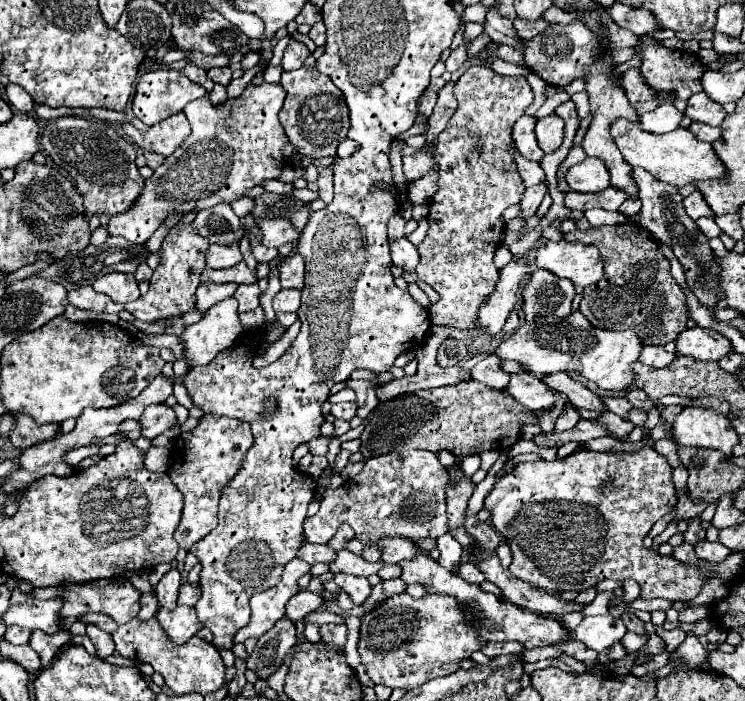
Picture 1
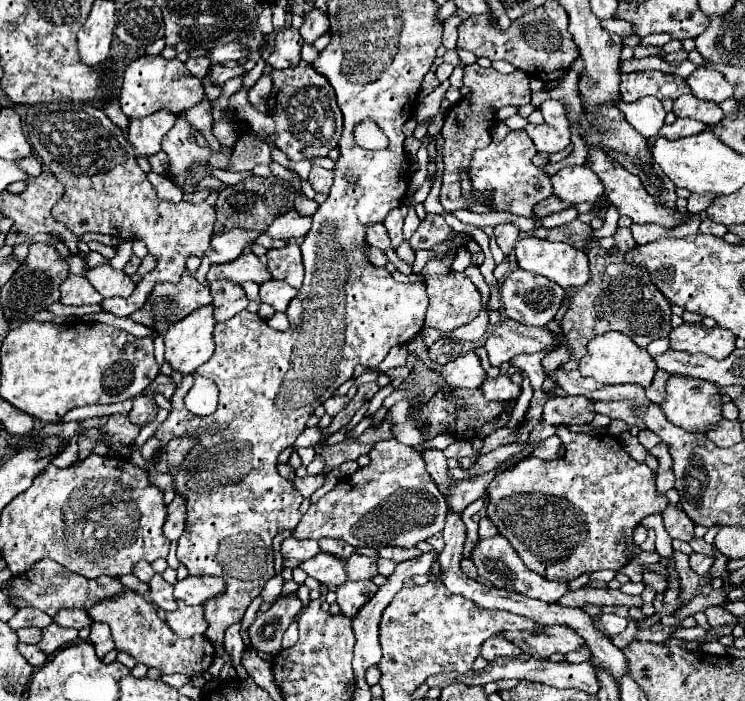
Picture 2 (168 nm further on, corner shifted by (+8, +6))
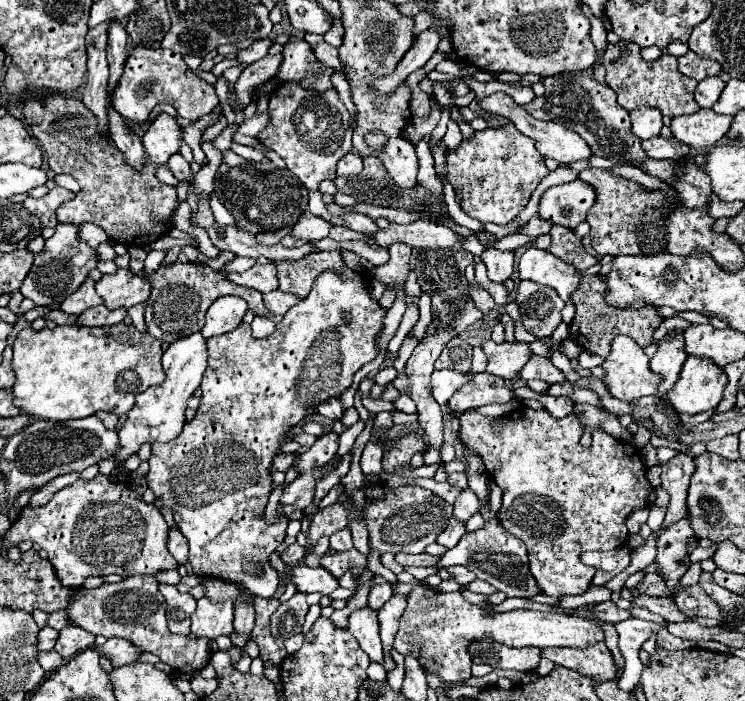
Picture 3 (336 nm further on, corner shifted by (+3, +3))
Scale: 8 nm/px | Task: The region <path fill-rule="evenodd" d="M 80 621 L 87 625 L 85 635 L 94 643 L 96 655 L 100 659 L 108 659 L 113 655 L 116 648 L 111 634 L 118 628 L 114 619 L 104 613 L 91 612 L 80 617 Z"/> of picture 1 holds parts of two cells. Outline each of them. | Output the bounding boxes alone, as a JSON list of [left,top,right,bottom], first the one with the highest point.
[[80,613,118,634],[85,624,116,659]]

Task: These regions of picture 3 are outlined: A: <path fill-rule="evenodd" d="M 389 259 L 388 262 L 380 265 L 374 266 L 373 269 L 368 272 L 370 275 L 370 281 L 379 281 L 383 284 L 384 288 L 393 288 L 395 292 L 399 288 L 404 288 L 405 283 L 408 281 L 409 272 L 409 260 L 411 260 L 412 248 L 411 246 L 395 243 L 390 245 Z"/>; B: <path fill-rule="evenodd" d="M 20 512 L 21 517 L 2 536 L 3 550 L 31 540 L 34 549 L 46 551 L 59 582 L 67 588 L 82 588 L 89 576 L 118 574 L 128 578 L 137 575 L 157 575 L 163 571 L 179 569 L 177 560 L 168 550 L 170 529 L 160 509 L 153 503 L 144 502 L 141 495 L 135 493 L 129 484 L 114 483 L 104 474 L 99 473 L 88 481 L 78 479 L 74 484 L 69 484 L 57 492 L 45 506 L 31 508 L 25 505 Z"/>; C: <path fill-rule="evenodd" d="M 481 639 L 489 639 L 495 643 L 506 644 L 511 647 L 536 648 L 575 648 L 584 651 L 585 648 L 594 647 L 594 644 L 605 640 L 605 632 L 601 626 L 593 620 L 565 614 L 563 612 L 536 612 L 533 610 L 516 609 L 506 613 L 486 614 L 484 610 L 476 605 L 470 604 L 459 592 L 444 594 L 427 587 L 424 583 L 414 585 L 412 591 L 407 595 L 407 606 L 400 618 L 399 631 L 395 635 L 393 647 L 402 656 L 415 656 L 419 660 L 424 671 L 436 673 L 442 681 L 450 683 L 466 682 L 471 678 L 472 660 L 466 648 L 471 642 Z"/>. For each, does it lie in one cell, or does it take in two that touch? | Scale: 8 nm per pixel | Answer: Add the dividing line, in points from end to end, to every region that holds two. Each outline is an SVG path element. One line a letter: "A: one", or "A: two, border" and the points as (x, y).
A: one
B: one
C: one

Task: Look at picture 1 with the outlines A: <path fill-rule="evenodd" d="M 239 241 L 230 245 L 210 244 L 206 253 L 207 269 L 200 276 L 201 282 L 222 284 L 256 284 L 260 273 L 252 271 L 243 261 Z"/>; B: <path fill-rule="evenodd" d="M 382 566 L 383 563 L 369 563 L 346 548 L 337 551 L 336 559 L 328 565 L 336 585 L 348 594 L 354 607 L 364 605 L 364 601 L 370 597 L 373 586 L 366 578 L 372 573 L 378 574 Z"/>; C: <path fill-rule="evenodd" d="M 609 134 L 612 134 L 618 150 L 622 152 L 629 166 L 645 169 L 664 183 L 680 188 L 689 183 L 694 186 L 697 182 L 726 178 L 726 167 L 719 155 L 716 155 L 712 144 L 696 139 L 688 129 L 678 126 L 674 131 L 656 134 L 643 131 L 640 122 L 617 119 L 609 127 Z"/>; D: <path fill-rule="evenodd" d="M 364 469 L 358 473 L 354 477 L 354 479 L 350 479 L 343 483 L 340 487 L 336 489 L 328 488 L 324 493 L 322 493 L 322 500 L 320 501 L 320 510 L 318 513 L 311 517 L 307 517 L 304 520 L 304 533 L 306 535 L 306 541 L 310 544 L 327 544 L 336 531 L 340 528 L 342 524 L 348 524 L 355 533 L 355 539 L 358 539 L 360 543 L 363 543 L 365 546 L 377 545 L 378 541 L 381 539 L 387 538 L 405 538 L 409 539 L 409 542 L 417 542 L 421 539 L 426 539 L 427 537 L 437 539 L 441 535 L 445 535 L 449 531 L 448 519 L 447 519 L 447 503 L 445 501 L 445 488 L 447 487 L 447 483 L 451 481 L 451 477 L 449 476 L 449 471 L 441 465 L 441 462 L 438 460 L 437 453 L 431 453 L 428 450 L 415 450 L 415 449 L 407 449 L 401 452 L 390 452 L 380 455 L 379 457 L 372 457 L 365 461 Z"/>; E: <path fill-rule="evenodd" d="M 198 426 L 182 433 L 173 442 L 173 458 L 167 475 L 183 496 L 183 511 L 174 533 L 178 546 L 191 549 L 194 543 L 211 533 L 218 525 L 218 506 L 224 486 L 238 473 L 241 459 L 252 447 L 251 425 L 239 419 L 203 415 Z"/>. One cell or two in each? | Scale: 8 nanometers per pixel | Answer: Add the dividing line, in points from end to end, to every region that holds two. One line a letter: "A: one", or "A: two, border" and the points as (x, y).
A: two, border (242, 260), (225, 268), (207, 268)
B: two, border (334, 575), (336, 573), (347, 573), (365, 578)
C: one
D: one
E: one

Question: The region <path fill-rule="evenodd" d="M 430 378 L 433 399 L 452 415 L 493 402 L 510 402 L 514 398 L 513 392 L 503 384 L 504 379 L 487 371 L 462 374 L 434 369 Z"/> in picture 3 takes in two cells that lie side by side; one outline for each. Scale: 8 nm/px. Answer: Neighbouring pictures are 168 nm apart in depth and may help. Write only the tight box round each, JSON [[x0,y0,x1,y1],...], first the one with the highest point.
[[431,370,473,408],[445,373,514,414]]

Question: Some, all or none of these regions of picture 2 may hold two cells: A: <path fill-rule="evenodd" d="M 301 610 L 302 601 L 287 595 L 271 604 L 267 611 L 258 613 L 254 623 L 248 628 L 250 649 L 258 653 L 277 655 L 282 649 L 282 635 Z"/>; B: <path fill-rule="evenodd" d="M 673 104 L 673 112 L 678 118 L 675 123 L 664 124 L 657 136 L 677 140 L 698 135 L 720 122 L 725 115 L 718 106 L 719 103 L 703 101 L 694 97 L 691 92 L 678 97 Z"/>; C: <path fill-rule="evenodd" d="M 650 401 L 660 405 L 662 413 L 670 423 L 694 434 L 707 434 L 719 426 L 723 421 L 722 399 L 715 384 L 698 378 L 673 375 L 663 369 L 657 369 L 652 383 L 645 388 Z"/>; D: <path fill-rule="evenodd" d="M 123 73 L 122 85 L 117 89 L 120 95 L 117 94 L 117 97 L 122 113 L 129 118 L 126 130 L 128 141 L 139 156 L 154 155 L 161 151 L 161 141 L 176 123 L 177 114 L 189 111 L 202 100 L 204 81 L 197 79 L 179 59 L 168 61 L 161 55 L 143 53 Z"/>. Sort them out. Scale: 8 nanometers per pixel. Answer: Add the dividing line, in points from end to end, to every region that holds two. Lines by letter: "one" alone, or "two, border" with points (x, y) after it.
A: one
B: two, border (678, 118), (688, 117), (700, 120), (709, 127)
C: two, border (674, 375), (666, 383), (665, 399), (659, 404)
D: two, border (176, 114), (166, 109), (160, 109), (146, 116), (129, 119)

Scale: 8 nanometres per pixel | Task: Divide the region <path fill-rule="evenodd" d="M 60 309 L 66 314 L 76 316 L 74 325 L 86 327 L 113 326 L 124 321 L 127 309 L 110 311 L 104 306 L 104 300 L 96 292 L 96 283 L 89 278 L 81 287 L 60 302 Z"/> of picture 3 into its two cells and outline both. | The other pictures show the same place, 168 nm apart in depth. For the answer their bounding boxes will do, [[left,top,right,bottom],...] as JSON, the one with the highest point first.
[[60,277,104,317],[74,304,128,327]]

